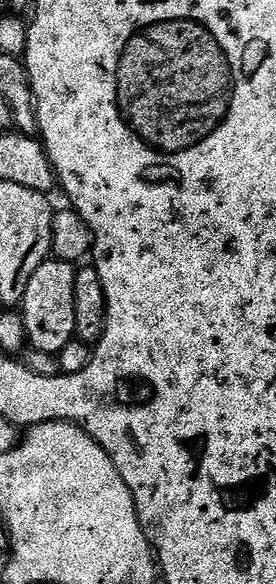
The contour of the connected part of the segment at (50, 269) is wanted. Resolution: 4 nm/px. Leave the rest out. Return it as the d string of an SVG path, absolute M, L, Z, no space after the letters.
M49 258L34 270L26 282L26 294L18 305L24 317L24 334L27 343L36 352L55 357L71 340L77 339L75 328L75 280L77 265L70 261Z

